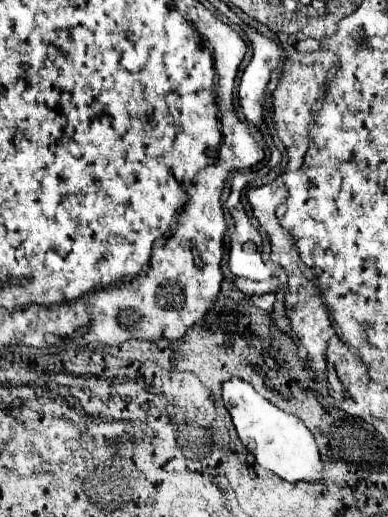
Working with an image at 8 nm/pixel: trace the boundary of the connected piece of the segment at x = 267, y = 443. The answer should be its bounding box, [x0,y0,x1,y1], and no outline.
[223,379,323,483]

